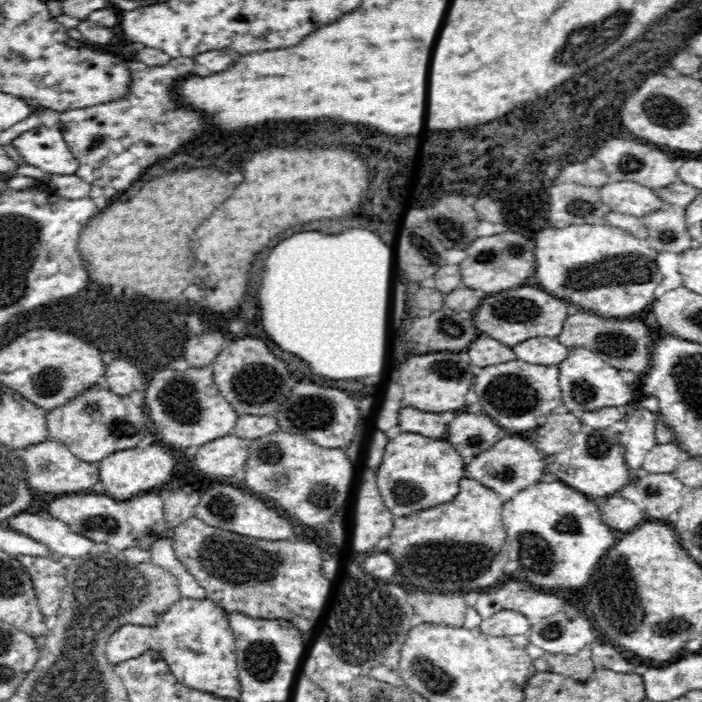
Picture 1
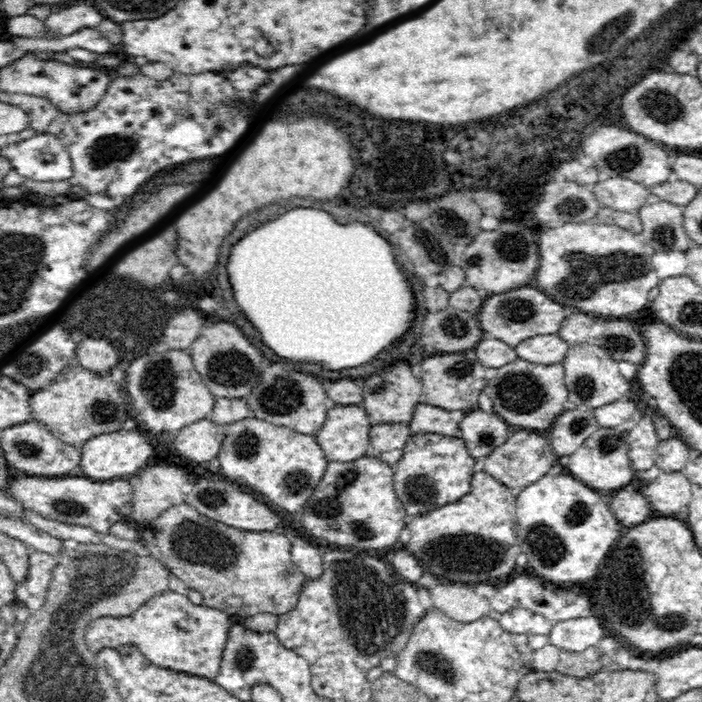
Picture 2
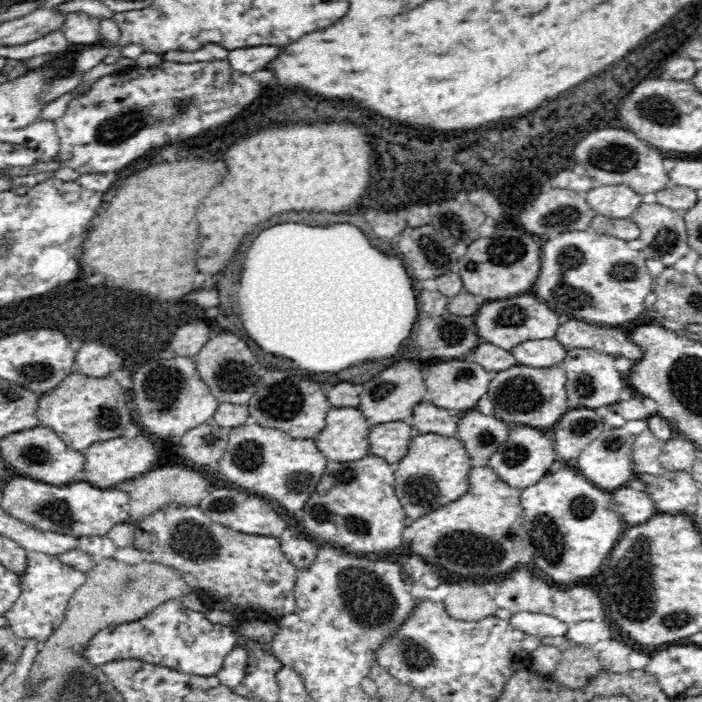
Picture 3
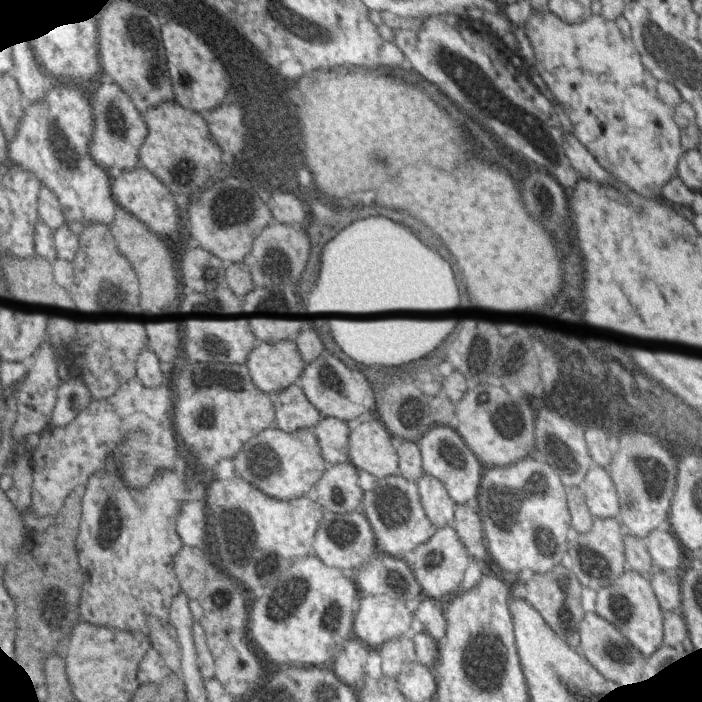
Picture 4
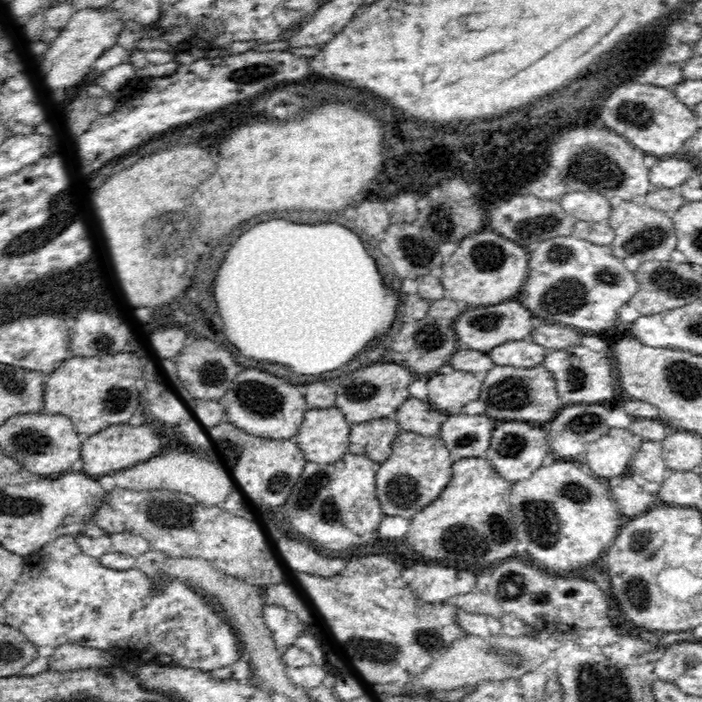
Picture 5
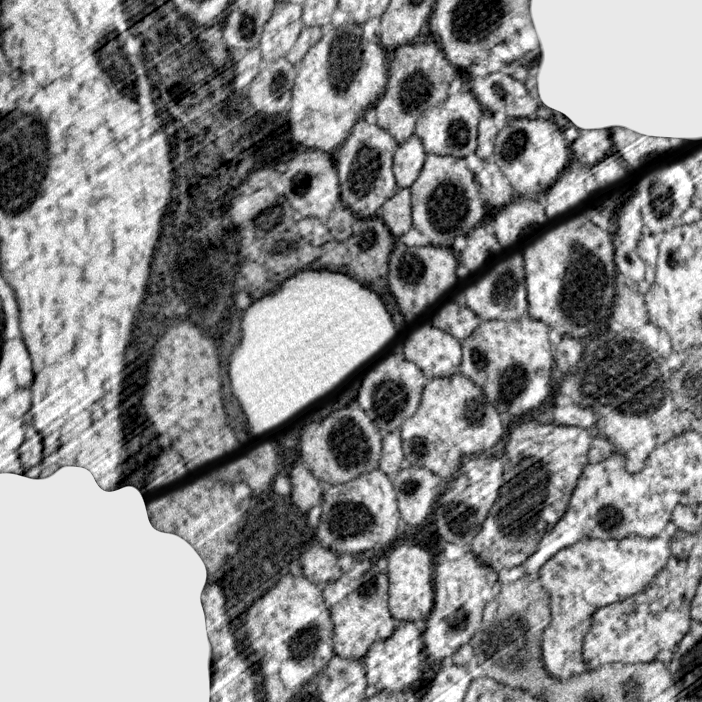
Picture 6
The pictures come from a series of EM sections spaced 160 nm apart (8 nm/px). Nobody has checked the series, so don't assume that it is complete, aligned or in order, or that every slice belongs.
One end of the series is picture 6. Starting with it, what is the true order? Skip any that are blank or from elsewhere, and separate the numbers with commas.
6, 1, 2, 3, 4, 5

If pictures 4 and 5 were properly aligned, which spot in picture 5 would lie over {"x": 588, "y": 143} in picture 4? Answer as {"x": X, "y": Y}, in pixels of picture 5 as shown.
{"x": 261, "y": 43}

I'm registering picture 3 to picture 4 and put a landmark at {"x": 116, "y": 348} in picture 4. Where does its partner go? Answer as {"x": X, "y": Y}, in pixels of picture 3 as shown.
{"x": 254, "y": 567}

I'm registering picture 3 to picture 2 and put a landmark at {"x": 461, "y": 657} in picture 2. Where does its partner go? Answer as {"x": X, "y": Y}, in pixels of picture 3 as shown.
{"x": 464, "y": 661}

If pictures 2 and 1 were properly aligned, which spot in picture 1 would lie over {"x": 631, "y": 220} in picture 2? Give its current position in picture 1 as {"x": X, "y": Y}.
{"x": 627, "y": 224}

